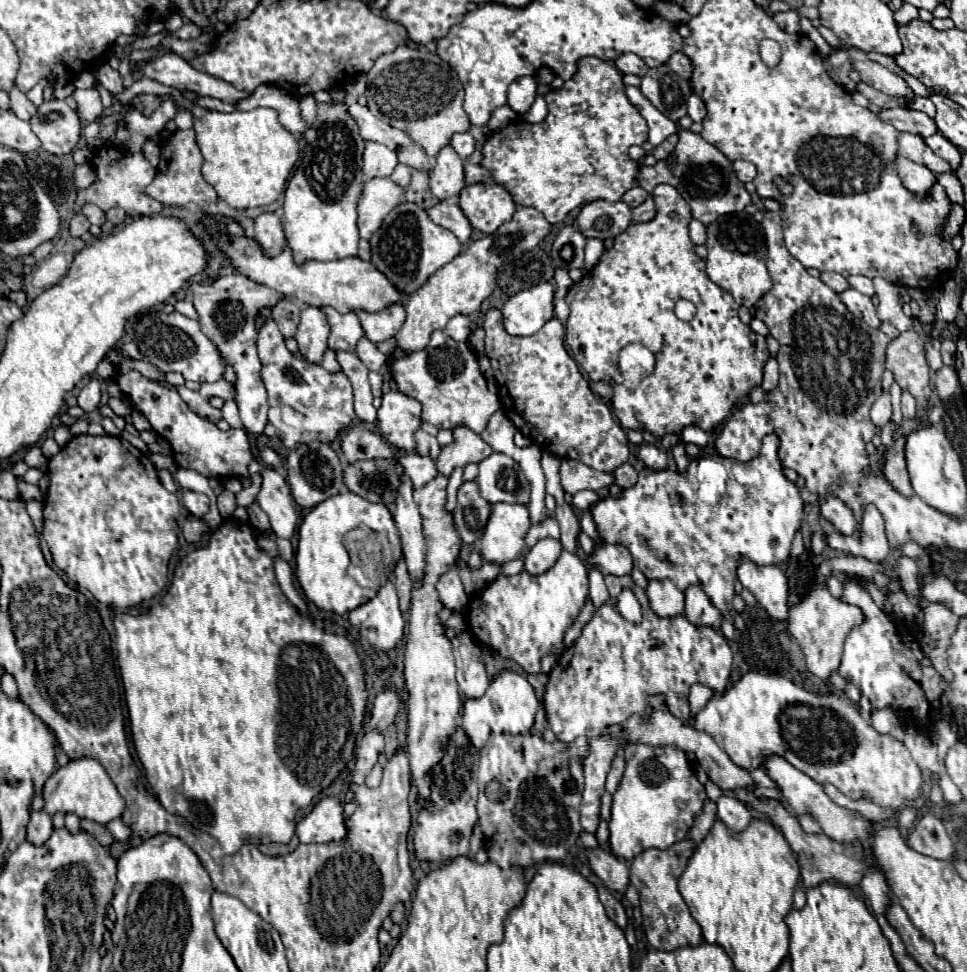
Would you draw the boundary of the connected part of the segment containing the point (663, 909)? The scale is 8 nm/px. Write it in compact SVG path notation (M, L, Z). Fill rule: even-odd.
M705 801L703 813L695 817L695 825L689 831L687 839L681 843L675 843L667 851L659 849L647 849L641 855L637 855L631 863L631 885L635 887L639 899L641 899L641 913L643 913L643 929L645 937L651 947L661 949L661 951L673 951L675 947L685 947L685 945L699 945L701 943L701 931L699 925L691 919L687 905L683 903L679 891L677 891L677 881L681 873L687 867L687 861L695 849L695 845L709 833L711 829L711 819L715 819L715 803Z

